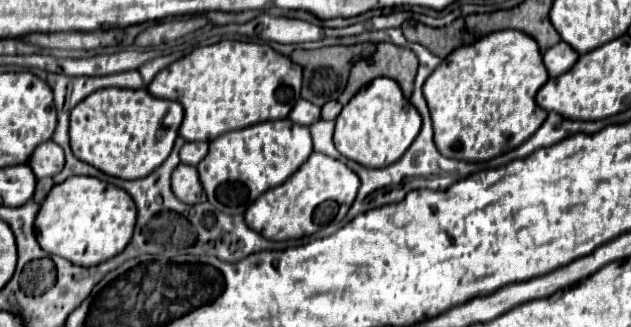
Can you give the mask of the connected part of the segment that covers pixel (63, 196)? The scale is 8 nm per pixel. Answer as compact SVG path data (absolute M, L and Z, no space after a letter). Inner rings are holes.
M71 176L55 184L35 220L35 238L47 254L57 254L77 266L95 266L119 254L131 240L135 228L135 202L131 196L99 178Z

